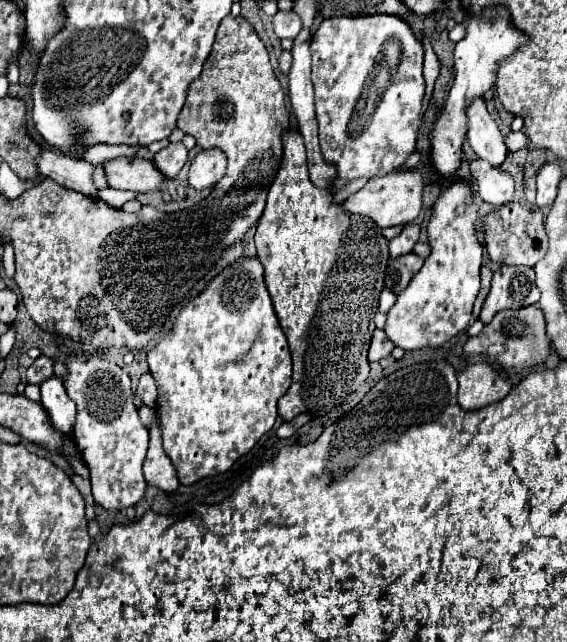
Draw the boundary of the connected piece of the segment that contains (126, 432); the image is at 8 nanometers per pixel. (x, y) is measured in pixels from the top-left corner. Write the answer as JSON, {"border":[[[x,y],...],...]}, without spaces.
{"border":[[[77,356],[67,362],[67,394],[77,404],[75,442],[81,450],[83,462],[91,472],[93,498],[107,510],[121,510],[135,506],[145,490],[143,462],[147,456],[149,434],[137,416],[129,376],[115,364],[97,356]]]}

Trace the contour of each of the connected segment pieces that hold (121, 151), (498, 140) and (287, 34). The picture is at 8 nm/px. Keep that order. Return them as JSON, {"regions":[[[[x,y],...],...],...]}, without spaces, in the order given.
{"regions":[[[[97,144],[86,152],[84,159],[93,166],[97,166],[102,164],[104,160],[134,157],[139,148],[139,146]]],[[[483,96],[471,100],[467,106],[467,140],[479,158],[493,166],[503,164],[507,146],[495,120],[487,112]]],[[[279,10],[271,20],[273,20],[275,34],[279,38],[295,38],[301,30],[301,18],[293,10],[289,10],[289,12]]]]}

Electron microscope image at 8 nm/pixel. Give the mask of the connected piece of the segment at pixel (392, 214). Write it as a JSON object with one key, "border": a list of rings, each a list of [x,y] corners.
{"border":[[[415,168],[409,170],[395,170],[391,174],[379,176],[379,178],[369,178],[367,184],[349,196],[345,200],[345,210],[353,214],[363,214],[369,216],[377,226],[387,228],[387,226],[405,226],[417,218],[421,212],[421,200],[423,200],[423,190],[425,190],[425,180],[423,174]]]}

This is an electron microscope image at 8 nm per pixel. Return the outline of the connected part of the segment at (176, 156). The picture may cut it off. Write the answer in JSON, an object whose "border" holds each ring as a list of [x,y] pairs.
{"border":[[[175,142],[155,154],[155,164],[163,174],[167,174],[169,178],[175,178],[179,170],[185,166],[187,156],[189,156],[189,150],[185,148],[185,144]]]}

